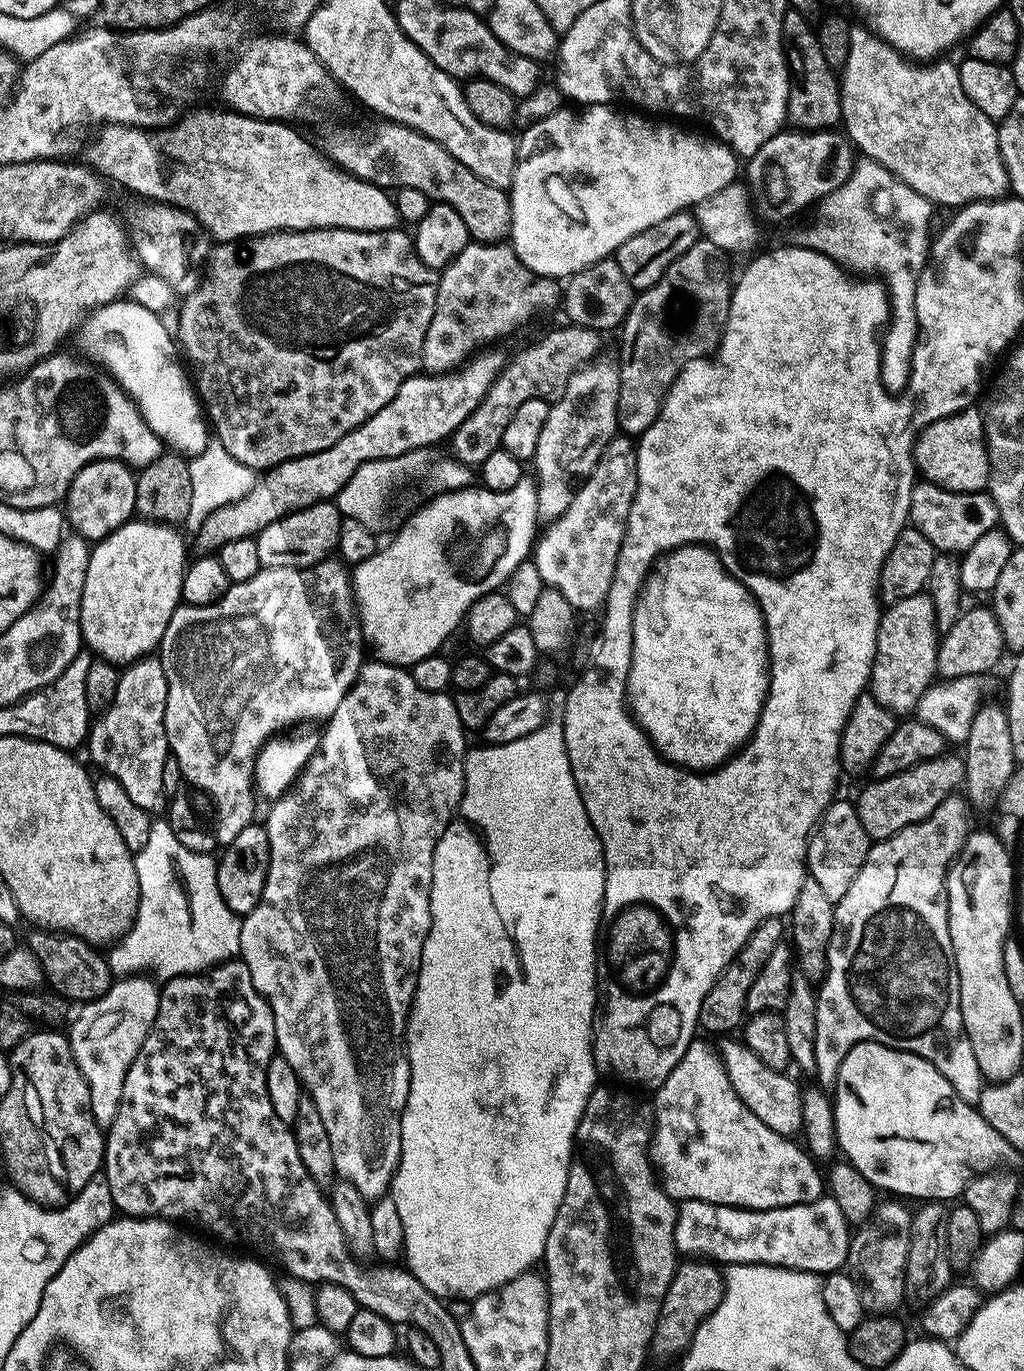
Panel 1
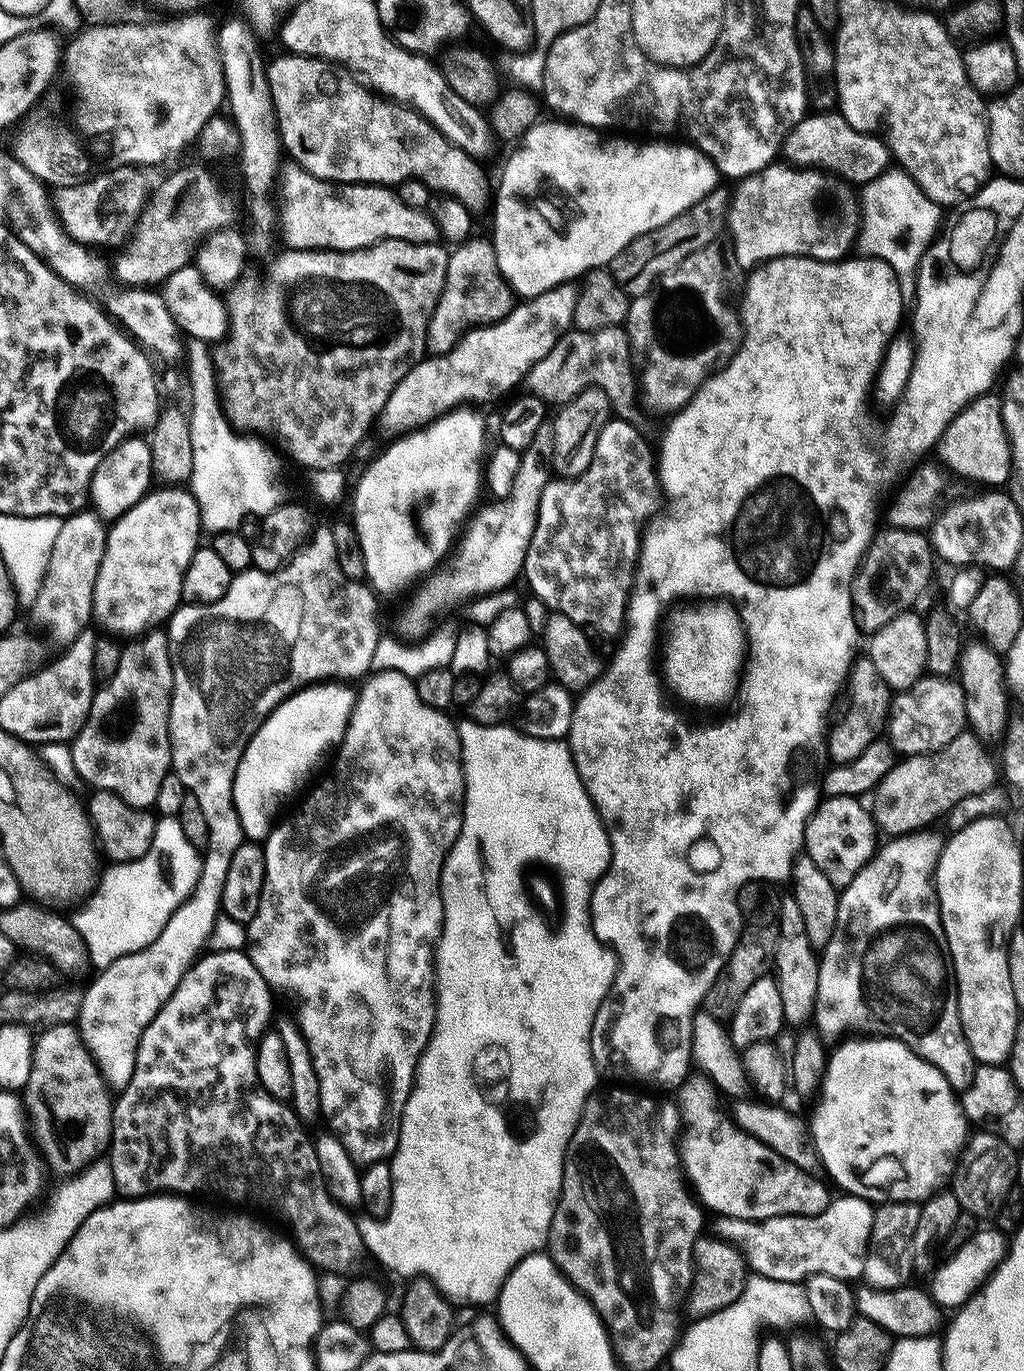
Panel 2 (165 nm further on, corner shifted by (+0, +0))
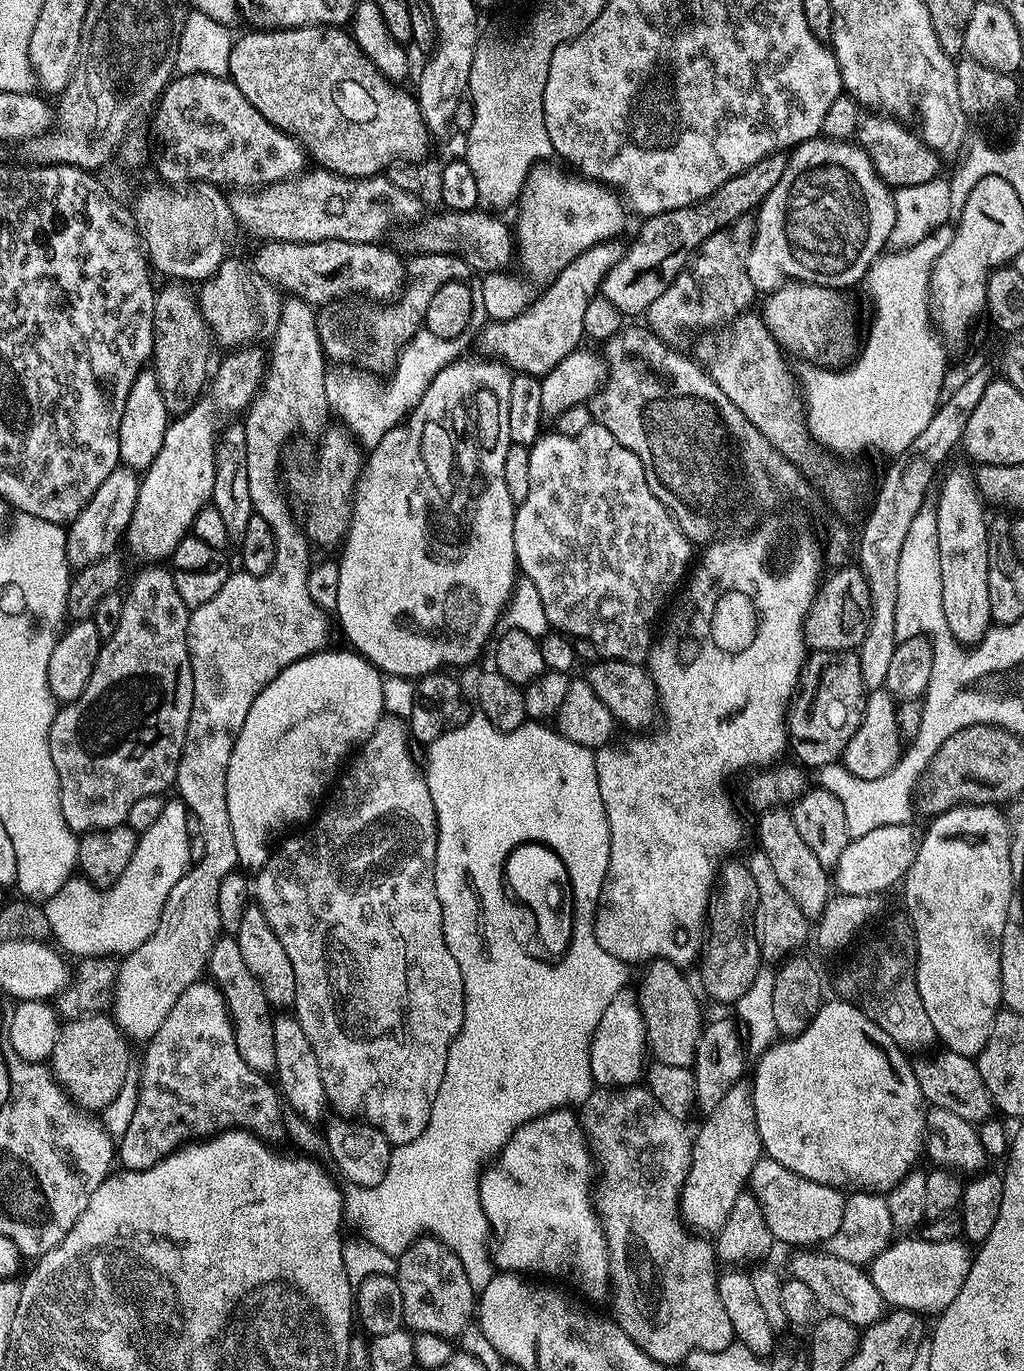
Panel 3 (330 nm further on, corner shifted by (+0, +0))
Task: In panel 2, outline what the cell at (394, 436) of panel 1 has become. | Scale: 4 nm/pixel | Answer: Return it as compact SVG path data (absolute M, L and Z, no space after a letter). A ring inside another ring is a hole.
M559 284L546 290L546 294L517 303L506 318L470 329L449 352L432 354L418 361L410 374L394 386L394 396L386 402L379 423L391 434L403 434L459 406L484 406L480 404L495 396L507 397L516 390L511 388L525 383L534 362L542 362L542 358L554 350L554 342L570 331L574 302L578 302L577 285Z

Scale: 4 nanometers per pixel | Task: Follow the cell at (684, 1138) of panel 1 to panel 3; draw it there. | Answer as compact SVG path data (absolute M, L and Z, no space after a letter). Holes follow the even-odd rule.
M761 1158L758 1163L751 1165L751 1169L750 1191L760 1204L760 1209L764 1211L766 1226L770 1226L773 1241L780 1243L781 1240L784 1244L800 1244L796 1246L824 1246L834 1238L834 1234L838 1234L838 1226L842 1226L846 1199L841 1189L831 1188L822 1182L814 1182L810 1178L802 1178L777 1160Z

